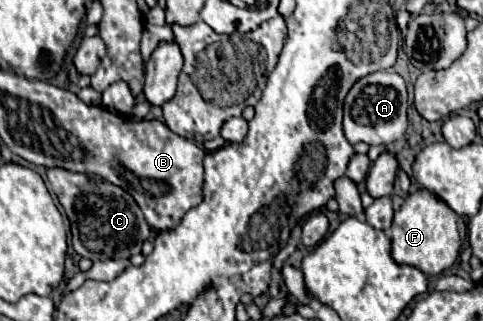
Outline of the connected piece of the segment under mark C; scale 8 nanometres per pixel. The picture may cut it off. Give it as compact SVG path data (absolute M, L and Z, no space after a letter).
M49 168L47 178L71 222L71 242L79 256L97 262L139 254L141 244L151 236L151 226L133 196L99 176L67 172L65 168Z

